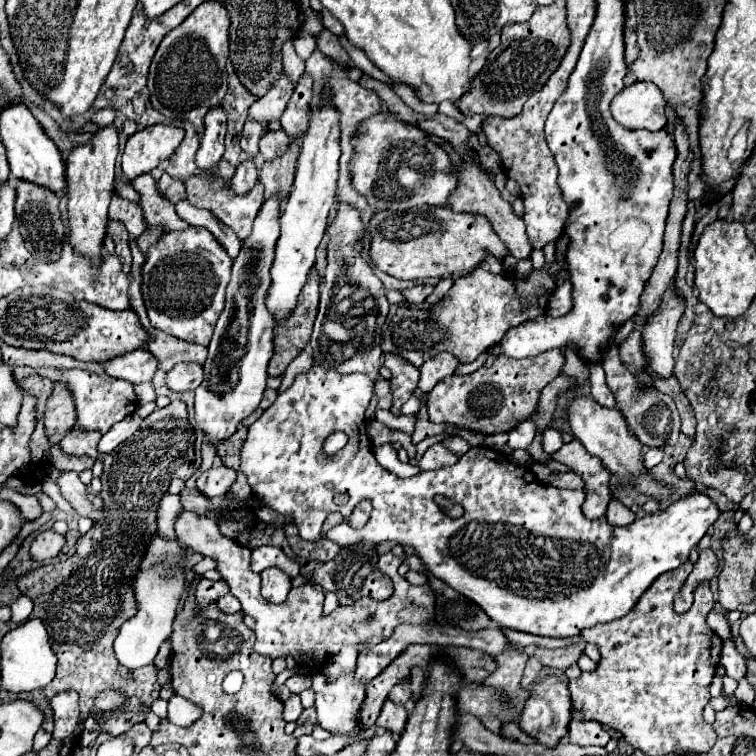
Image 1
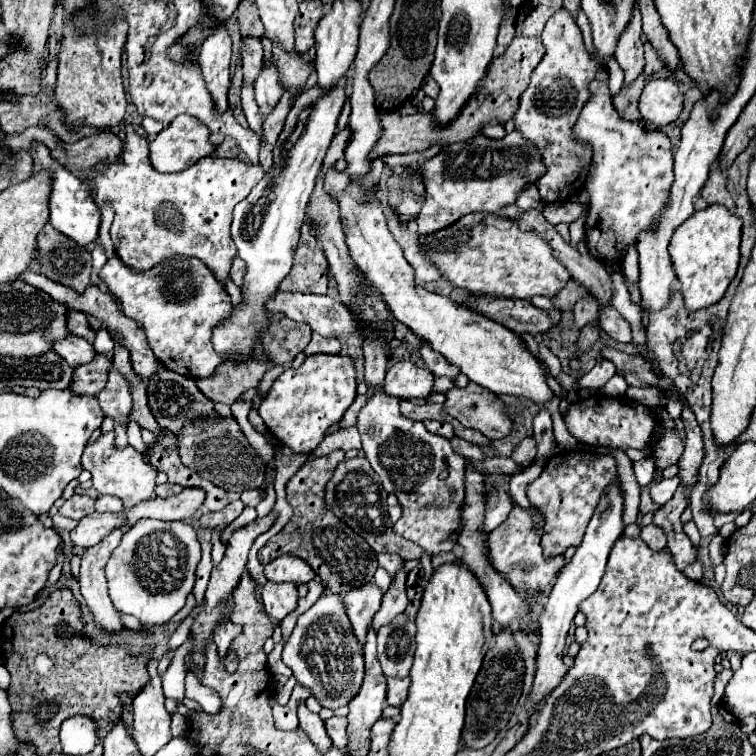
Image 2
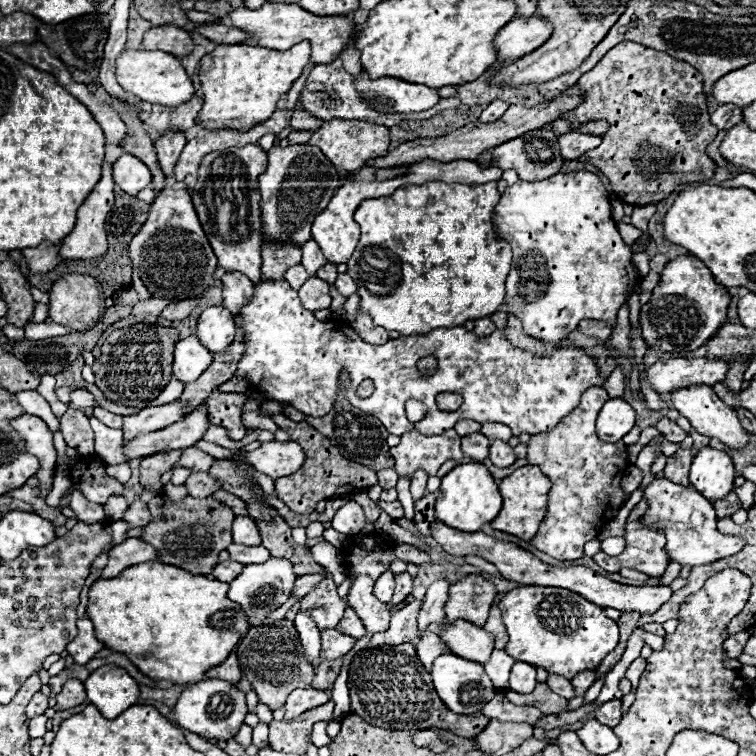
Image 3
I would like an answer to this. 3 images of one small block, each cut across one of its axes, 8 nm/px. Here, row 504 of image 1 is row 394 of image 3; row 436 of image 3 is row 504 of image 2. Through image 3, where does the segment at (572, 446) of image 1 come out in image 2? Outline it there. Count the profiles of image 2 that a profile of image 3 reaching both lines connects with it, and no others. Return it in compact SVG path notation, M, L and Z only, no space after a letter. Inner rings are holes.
M570 452L554 456L546 462L544 472L528 484L526 494L534 508L544 514L544 534L542 534L542 550L546 558L560 556L566 548L578 548L586 526L600 502L600 494L608 488L608 482L618 478L616 460L612 454L590 454L590 452Z

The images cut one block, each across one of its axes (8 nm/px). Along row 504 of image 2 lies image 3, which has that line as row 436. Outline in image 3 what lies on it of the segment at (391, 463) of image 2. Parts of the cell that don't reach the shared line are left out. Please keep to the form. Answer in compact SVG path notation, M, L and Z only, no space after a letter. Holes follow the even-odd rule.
M412 430L400 436L400 444L390 448L390 454L396 460L394 470L400 476L412 476L418 468L436 476L446 460L464 460L464 454L460 452L460 436L454 430L446 430L438 436L424 436Z

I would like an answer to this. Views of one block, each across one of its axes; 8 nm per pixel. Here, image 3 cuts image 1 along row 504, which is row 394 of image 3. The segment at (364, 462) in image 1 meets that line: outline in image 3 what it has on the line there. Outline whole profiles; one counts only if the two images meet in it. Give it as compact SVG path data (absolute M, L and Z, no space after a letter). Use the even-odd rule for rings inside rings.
M284 280L258 284L252 302L240 310L238 322L246 332L246 352L238 362L236 376L242 376L274 400L290 402L296 410L322 418L334 406L340 390L340 374L346 372L348 402L376 416L390 434L398 436L418 426L424 435L442 434L454 428L458 420L500 422L510 426L514 436L548 432L578 406L584 390L604 386L606 382L594 358L570 340L560 342L554 352L532 354L512 346L504 330L496 330L488 338L478 338L464 326L458 326L438 328L420 336L400 336L382 346L372 346L346 324L316 320L310 310L300 306L298 292ZM424 356L438 358L438 368L430 376L424 376L416 368L416 362ZM366 378L374 382L374 394L370 398L358 398L356 388ZM686 386L680 390L674 390L670 394L670 402L672 406L680 412L680 416L688 418L692 428L696 428L702 436L708 438L718 438L720 442L724 442L730 448L744 448L750 440L750 434L742 428L736 410L732 406L726 406L710 386ZM440 392L462 394L462 406L456 412L438 410L436 394ZM410 398L428 406L426 418L416 422L416 426L404 414L404 404Z

